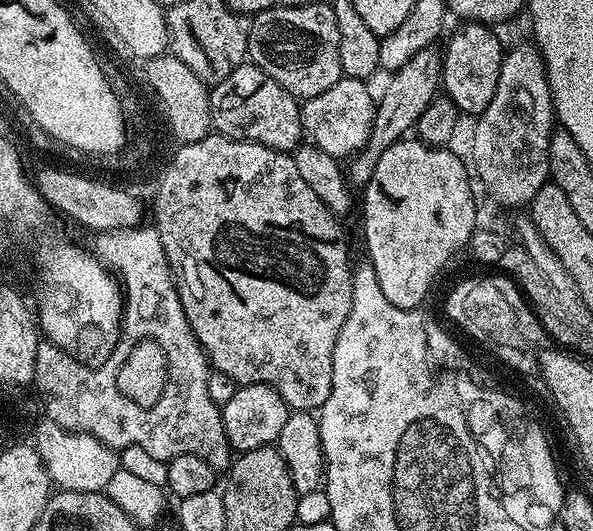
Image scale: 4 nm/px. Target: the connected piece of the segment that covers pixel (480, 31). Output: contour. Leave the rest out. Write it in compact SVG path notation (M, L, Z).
M463 23L460 29L448 36L447 50L442 50L442 82L441 89L450 97L460 114L478 115L489 107L489 99L493 99L493 91L497 91L497 75L501 75L501 63L505 45L499 42L494 28L483 23Z

